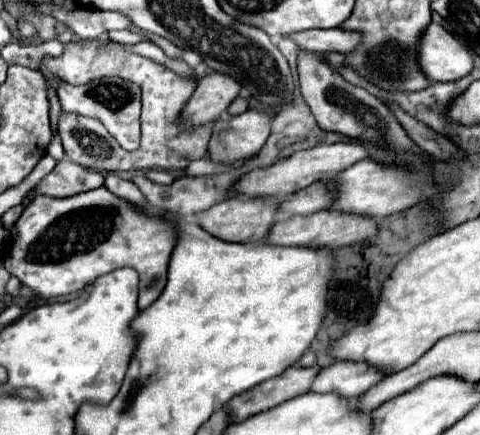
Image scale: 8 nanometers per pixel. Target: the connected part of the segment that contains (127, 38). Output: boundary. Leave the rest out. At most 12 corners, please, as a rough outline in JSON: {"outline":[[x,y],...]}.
{"outline":[[111,30],[107,36],[121,44],[137,44],[145,40],[129,30]]}

